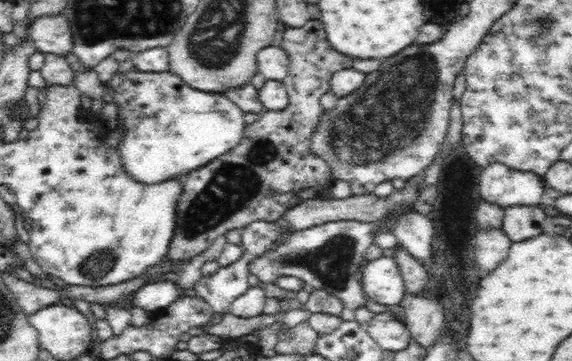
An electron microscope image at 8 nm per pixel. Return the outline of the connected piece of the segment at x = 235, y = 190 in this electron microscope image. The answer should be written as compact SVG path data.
M310 19L299 28L286 27L283 32L284 35L282 37L281 49L284 50L289 57L289 70L284 79L282 79L282 82L286 86L289 95L288 105L281 110L266 109L264 113L258 116L258 119L245 127L243 138L236 147L233 147L230 151L227 151L223 156L216 158L214 161L210 161L209 164L196 168L193 172L188 172L182 179L183 191L180 193L178 201L176 201L176 229L174 229L171 245L166 257L166 260L171 261L171 263L191 262L192 259L198 257L198 255L202 254L204 250L208 249L208 247L212 245L212 242L218 236L223 235L227 229L240 229L246 227L249 223L254 221L275 222L284 212L296 207L298 204L301 204L306 200L323 197L324 193L332 186L333 179L331 177L331 169L327 164L327 161L324 161L322 157L318 157L315 153L311 153L311 135L315 130L315 127L318 125L320 116L323 115L324 109L320 98L324 95L324 93L330 90L332 75L340 70L352 68L353 59L345 56L344 54L340 54L340 52L336 52L336 49L333 49L332 45L329 45L326 37L326 31L324 31L324 26L322 25L321 20Z

